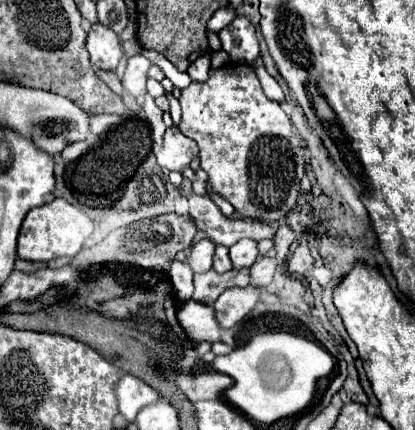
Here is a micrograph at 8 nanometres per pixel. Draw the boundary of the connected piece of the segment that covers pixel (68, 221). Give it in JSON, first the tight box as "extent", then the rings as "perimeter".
{"extent":[16,198,94,262],"perimeter":[[[56,198],[44,206],[32,208],[26,214],[22,228],[20,228],[16,252],[18,252],[18,258],[36,260],[36,262],[48,262],[58,256],[74,258],[80,252],[84,240],[92,234],[92,230],[94,230],[94,224],[82,210],[72,206],[64,198]]]}

